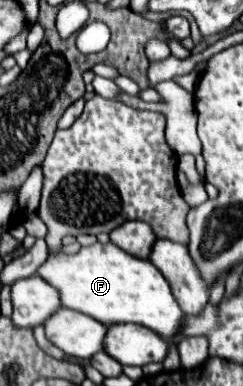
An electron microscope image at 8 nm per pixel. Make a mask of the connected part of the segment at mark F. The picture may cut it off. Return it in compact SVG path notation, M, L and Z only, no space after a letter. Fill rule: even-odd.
M94 243L90 247L82 247L74 255L66 255L66 253L50 255L48 263L44 263L44 267L40 267L38 275L60 291L64 307L76 309L80 313L88 313L90 317L94 317L96 321L100 321L108 327L118 325L118 323L138 323L138 325L144 325L144 327L156 331L160 337L170 339L180 333L182 321L186 317L184 311L180 309L180 305L176 303L166 277L154 267L154 263L148 259L138 259L112 243L106 243L106 245Z

